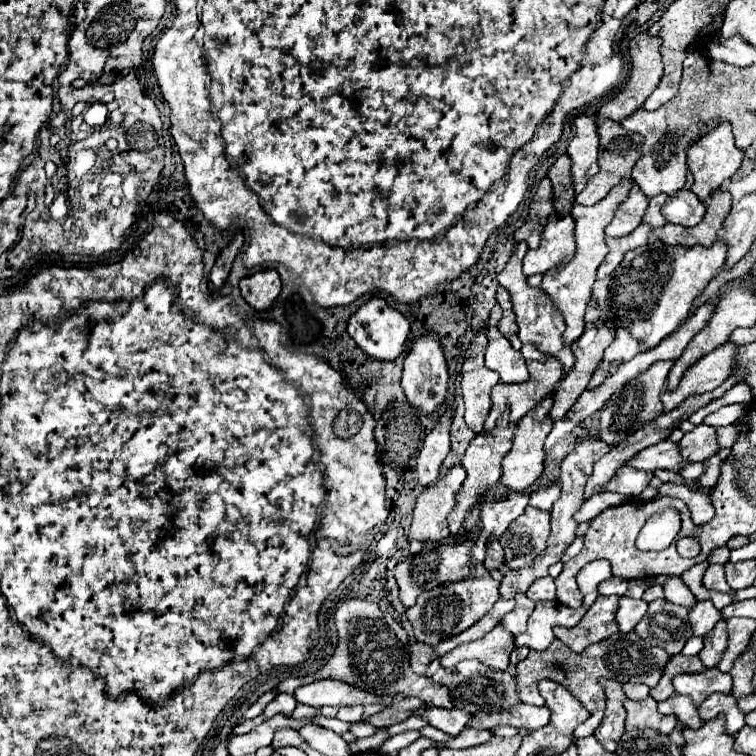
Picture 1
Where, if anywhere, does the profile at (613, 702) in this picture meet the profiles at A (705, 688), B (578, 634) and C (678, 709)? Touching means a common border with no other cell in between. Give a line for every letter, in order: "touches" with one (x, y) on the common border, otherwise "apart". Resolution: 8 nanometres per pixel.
A: apart
B: apart
C: apart

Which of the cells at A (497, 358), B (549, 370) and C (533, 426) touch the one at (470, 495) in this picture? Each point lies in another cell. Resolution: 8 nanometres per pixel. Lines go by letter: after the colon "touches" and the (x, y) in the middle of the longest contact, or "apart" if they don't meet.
A: apart
B: touches (499, 417)
C: touches (507, 452)

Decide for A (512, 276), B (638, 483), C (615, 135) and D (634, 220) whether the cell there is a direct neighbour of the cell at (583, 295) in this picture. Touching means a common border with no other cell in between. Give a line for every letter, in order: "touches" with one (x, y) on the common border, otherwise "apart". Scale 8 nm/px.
A: touches (560, 313)
B: apart
C: touches (604, 196)
D: touches (617, 209)

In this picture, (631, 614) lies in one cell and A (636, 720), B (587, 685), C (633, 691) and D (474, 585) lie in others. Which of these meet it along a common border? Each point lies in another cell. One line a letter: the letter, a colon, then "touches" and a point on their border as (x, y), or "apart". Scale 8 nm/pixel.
A: apart
B: touches (626, 632)
C: apart
D: apart

